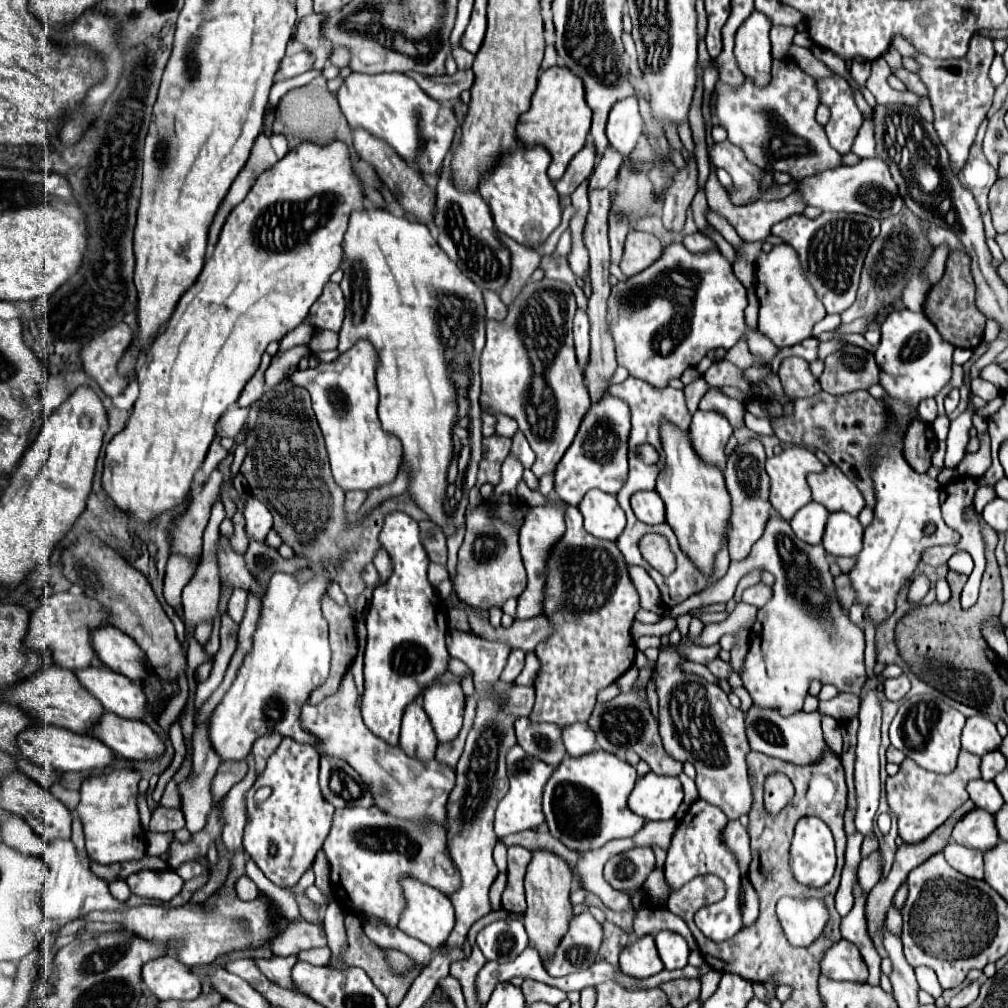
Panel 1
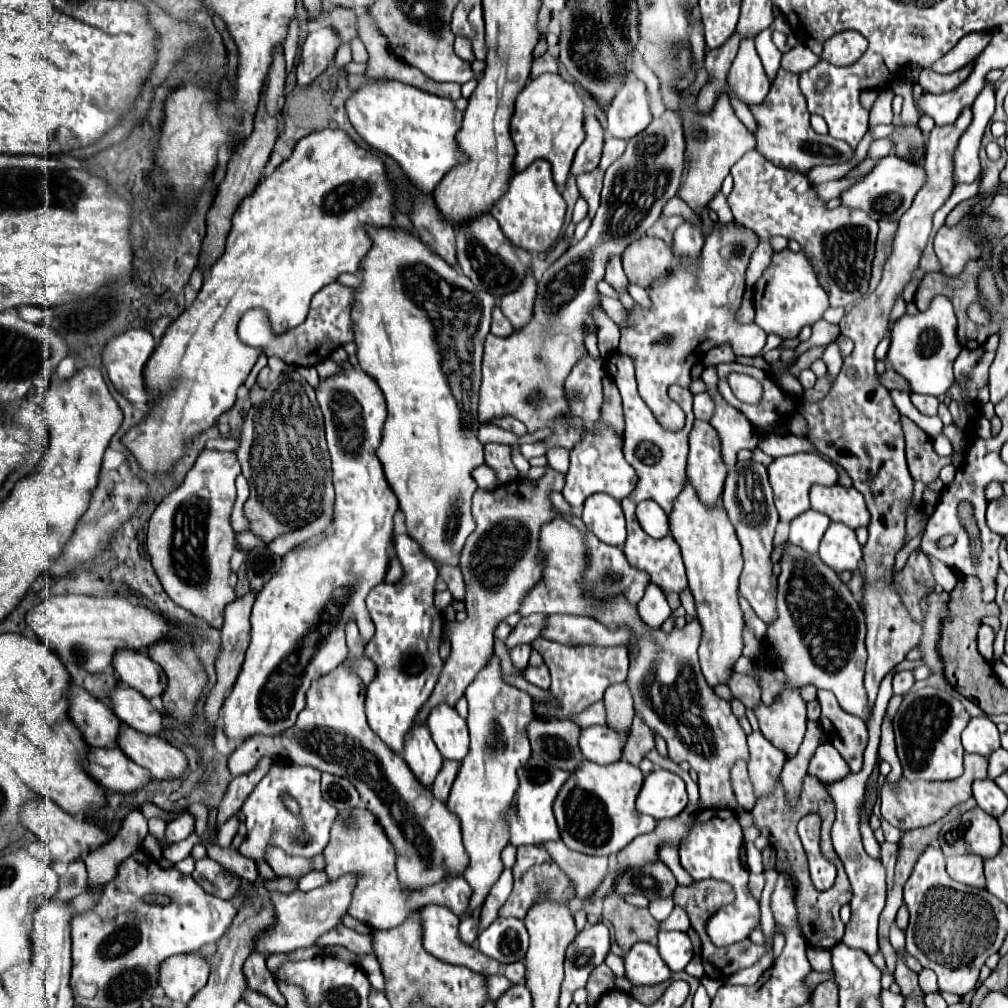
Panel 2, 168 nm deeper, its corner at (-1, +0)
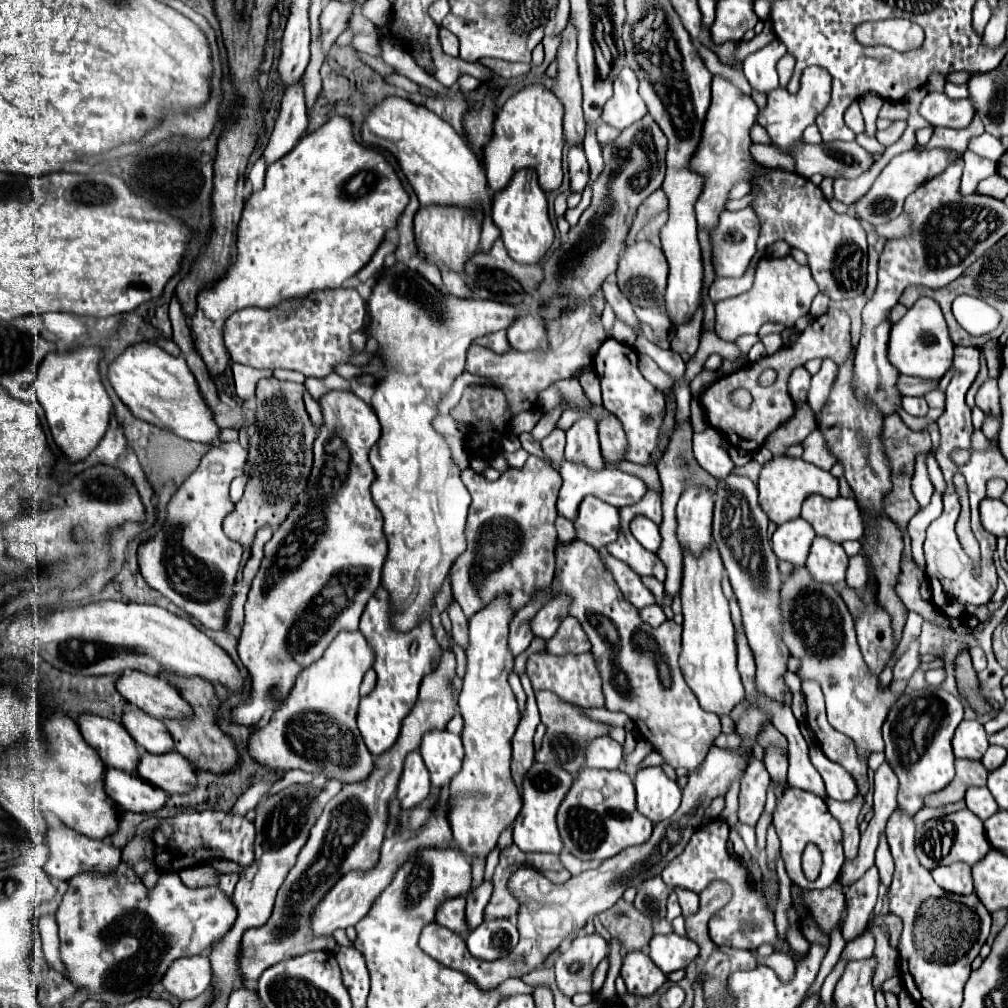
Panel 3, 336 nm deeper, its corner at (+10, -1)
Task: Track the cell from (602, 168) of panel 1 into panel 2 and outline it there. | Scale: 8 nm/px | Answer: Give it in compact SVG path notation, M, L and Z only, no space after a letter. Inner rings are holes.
M606 137L606 141L604 141L604 153L602 153L602 161L600 161L600 169L606 171L612 165L612 161L622 155L624 149L626 149L626 141L614 139L614 137Z

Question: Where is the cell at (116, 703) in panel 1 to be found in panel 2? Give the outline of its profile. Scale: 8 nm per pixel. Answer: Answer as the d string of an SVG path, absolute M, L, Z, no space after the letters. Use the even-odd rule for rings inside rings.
M118 683L112 691L110 691L110 703L112 703L112 711L116 713L116 717L130 725L132 729L140 731L140 733L148 733L148 735L160 735L162 733L162 715L160 711L156 711L150 701L146 701L146 697L132 689L132 687L124 687L122 683Z

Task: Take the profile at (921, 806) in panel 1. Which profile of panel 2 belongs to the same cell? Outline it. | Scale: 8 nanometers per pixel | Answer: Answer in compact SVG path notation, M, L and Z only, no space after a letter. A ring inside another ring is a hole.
M966 753L964 755L964 775L960 775L954 781L922 781L918 779L918 783L910 783L910 779L900 777L896 783L884 783L880 789L880 797L882 797L882 817L898 827L900 831L912 831L918 827L926 827L930 823L936 823L938 819L942 819L954 805L966 801L972 797L972 781L974 779L986 779L986 767L988 767L988 759L982 755L974 755L974 753Z

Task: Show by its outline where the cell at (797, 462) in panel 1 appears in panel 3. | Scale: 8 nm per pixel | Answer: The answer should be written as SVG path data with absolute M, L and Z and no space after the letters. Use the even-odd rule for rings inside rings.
M777 456L763 466L759 476L759 504L771 522L783 524L783 522L795 520L801 514L803 500L811 494L837 498L839 496L837 478L831 472L817 468L815 464L809 464L801 458L789 458L789 456Z

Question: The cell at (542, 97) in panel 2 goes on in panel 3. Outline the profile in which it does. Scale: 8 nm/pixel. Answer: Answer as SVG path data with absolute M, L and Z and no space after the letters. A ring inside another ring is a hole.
M541 84L523 88L521 92L511 96L497 112L493 122L493 134L483 148L481 162L485 166L489 188L493 188L497 194L509 184L515 170L533 168L545 192L557 190L563 182L563 144L563 104L551 90L547 90Z

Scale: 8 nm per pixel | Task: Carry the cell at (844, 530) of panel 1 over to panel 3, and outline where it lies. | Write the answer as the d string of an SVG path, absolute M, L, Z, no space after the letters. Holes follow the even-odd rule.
M817 536L807 558L807 570L823 584L839 584L845 580L847 560L849 558L841 544Z

